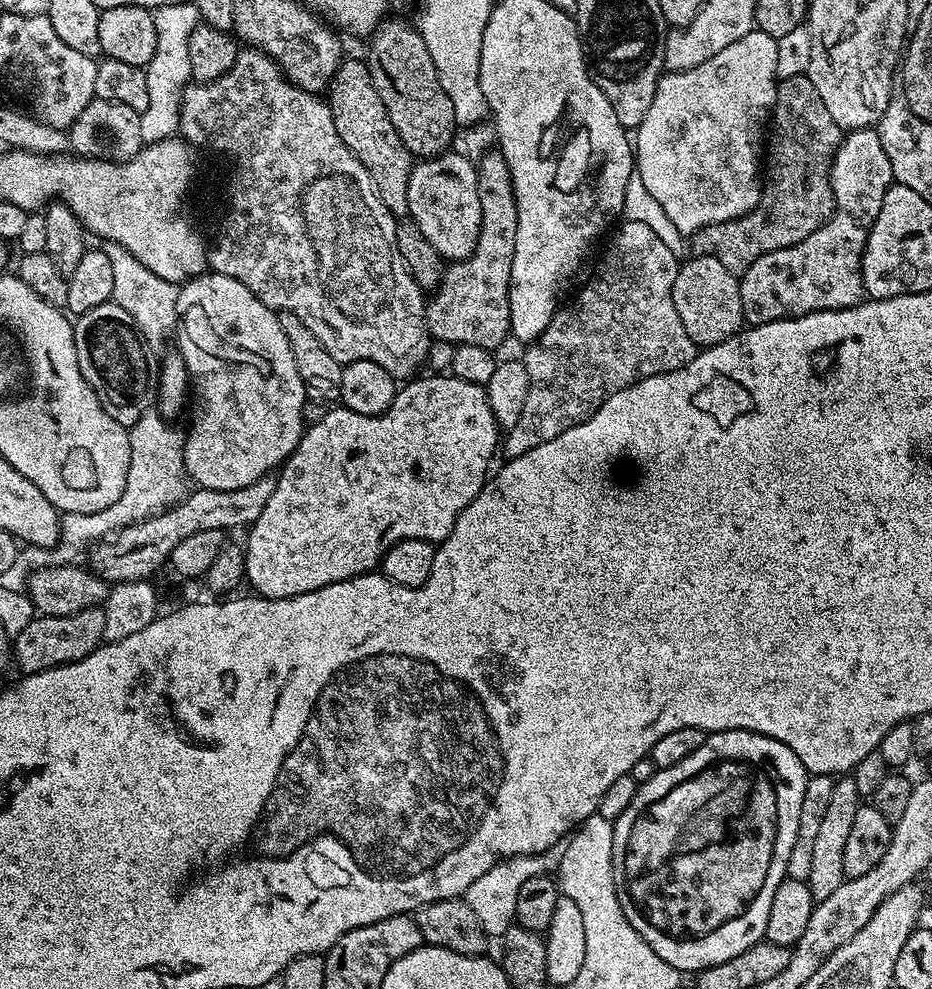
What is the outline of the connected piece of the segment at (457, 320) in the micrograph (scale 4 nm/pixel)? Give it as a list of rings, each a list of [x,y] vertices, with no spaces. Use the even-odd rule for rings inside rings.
[[[510,186],[504,188],[480,188],[482,200],[482,226],[478,234],[475,250],[458,266],[452,266],[444,272],[439,287],[435,289],[436,297],[426,304],[428,331],[433,337],[444,332],[448,346],[459,346],[463,343],[482,346],[489,350],[505,339],[509,339],[510,302],[508,287],[512,281],[512,263],[514,262],[514,242],[518,230],[516,213],[516,195]],[[464,320],[468,323],[468,332],[463,336]]]

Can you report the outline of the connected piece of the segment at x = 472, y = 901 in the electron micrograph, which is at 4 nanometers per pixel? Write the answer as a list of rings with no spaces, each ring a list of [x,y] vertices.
[[[567,839],[554,842],[554,846],[537,856],[513,856],[501,863],[495,864],[482,878],[478,878],[465,890],[462,899],[474,910],[478,922],[482,922],[482,930],[489,937],[503,937],[507,928],[513,927],[518,906],[518,890],[522,890],[525,882],[535,876],[547,876],[559,869],[562,857],[566,854]]]

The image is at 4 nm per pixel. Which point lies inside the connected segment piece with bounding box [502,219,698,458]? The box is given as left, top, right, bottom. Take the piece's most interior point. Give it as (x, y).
(622, 326)

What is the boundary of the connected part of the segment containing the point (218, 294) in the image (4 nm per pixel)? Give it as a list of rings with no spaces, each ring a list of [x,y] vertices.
[[[205,274],[189,280],[180,288],[180,308],[182,315],[178,320],[178,336],[180,332],[180,345],[178,351],[184,359],[184,365],[188,367],[188,378],[190,381],[190,412],[192,408],[192,429],[184,441],[184,471],[199,487],[210,490],[238,490],[258,482],[259,479],[269,475],[270,470],[276,470],[283,465],[284,461],[292,455],[293,450],[299,446],[304,437],[306,423],[304,424],[304,383],[302,374],[298,374],[298,362],[294,362],[294,350],[290,350],[290,342],[280,325],[280,317],[273,309],[264,305],[242,282],[238,282],[229,276],[219,274]]]

